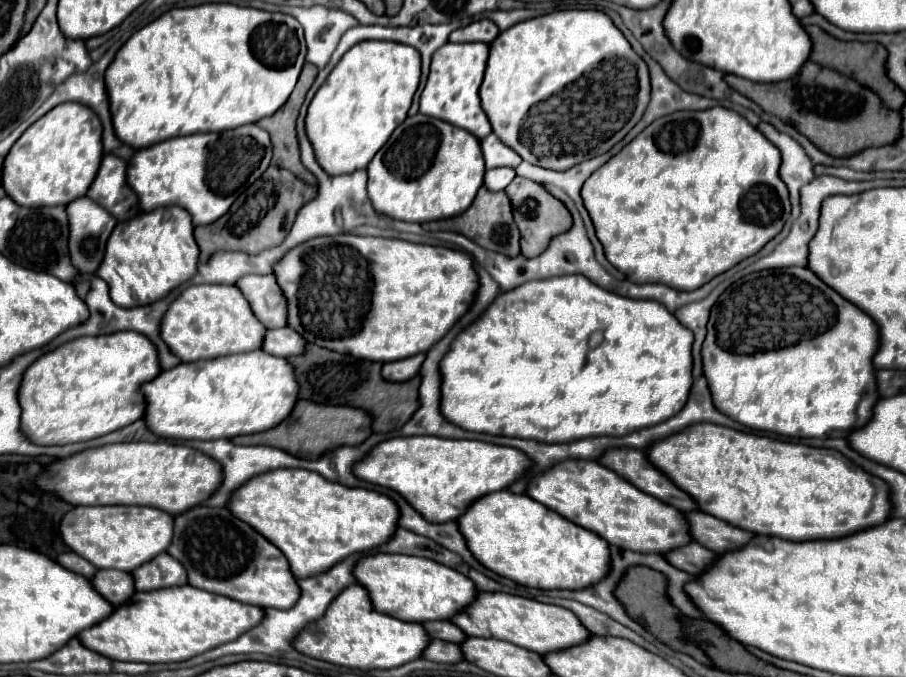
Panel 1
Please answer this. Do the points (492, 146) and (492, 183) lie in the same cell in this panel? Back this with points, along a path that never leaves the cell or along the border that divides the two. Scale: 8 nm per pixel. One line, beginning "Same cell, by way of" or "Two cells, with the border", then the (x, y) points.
Two cells, with the border (486, 169), (500, 167), (511, 167), (516, 169)

